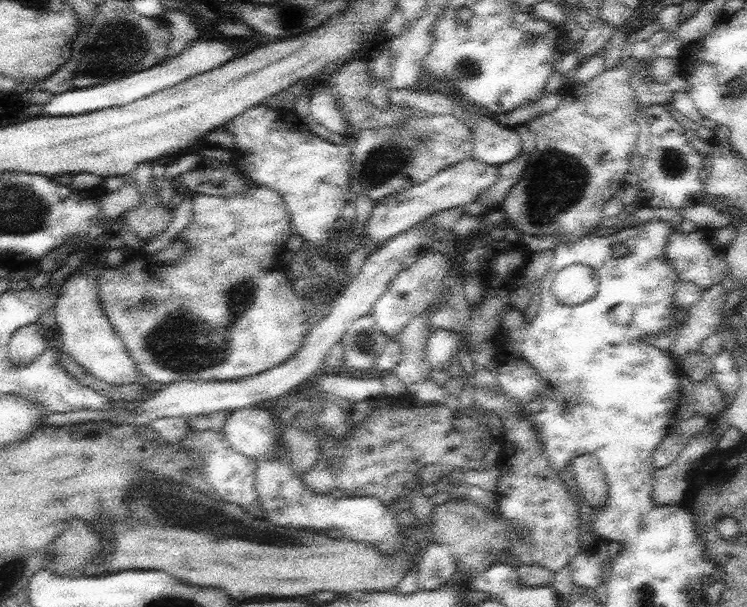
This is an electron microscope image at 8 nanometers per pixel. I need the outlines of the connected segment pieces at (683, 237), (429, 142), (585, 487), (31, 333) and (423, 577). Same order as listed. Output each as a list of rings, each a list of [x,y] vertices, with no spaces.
[[[698,229],[690,234],[683,231],[672,232],[665,248],[665,258],[673,264],[674,270],[683,282],[693,283],[706,291],[716,284],[722,283],[731,270],[726,260],[727,247],[718,244],[714,229]]]
[[[410,115],[405,127],[366,129],[353,140],[350,189],[354,198],[368,194],[374,201],[381,201],[390,194],[408,190],[427,182],[438,172],[473,158],[475,140],[469,123],[453,115],[415,117]]]
[[[594,453],[583,454],[576,457],[570,466],[580,494],[587,504],[591,508],[604,506],[607,503],[609,484],[599,458]]]
[[[40,322],[32,323],[12,333],[8,350],[12,364],[30,365],[49,350],[48,336],[52,332]]]
[[[433,540],[424,550],[418,564],[416,590],[431,591],[451,582],[456,574],[456,558],[445,544]]]

